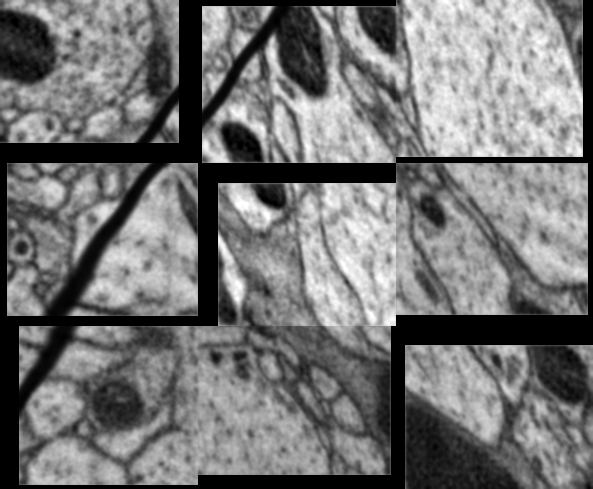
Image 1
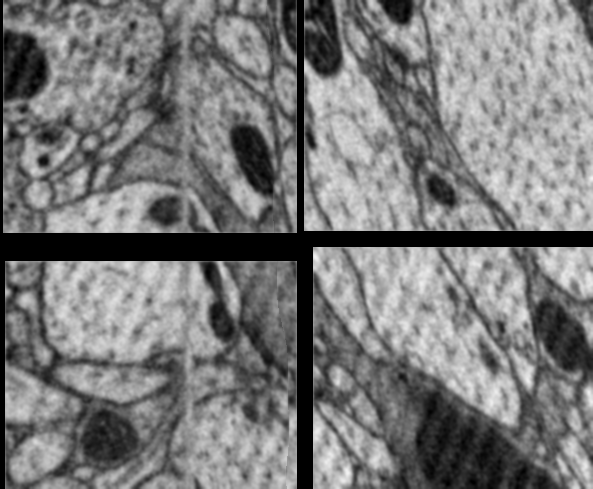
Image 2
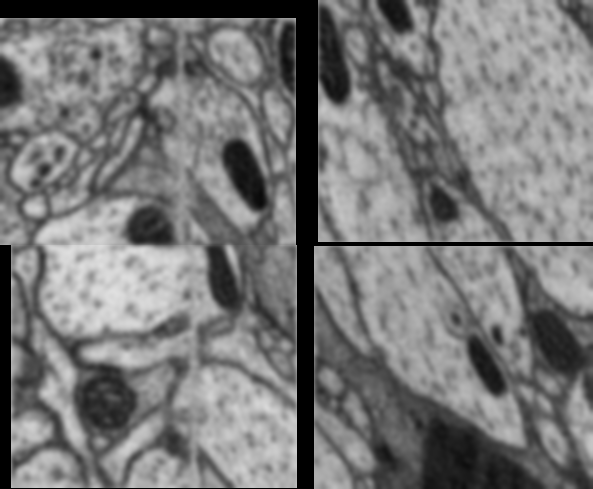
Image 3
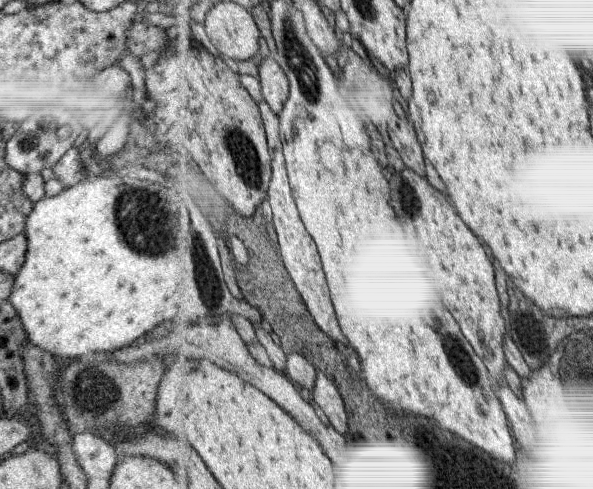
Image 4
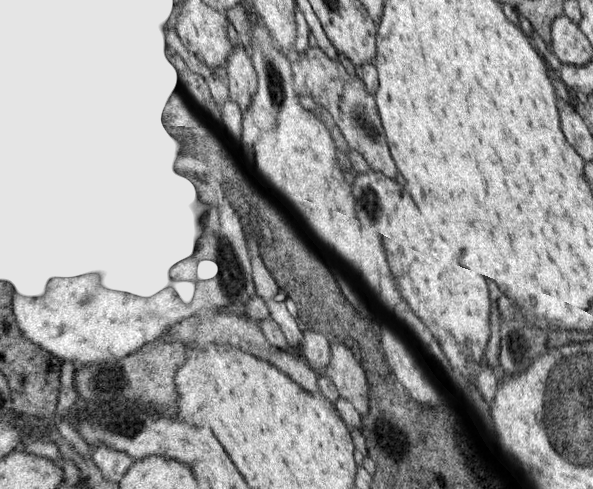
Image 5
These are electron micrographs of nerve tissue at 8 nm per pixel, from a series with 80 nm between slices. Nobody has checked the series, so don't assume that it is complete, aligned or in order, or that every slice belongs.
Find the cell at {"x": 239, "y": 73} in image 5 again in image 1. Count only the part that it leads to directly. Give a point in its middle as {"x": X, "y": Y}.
{"x": 284, "y": 130}

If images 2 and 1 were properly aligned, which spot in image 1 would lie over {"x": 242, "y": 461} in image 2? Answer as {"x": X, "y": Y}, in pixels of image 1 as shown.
{"x": 223, "y": 413}

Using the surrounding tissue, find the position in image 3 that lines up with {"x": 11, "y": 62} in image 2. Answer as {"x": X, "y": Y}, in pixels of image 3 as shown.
{"x": 7, "y": 78}

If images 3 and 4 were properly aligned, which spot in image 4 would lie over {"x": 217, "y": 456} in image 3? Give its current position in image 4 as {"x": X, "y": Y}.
{"x": 206, "y": 457}

